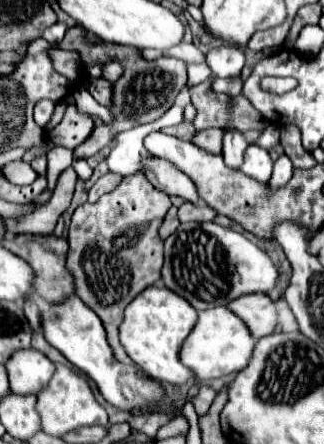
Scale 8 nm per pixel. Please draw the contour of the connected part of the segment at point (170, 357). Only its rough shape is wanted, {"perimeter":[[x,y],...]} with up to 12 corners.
{"perimeter":[[147,287],[125,309],[121,345],[149,377],[195,379],[179,359],[189,301]]}

